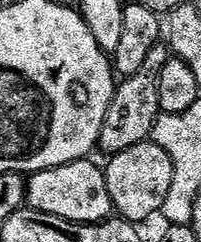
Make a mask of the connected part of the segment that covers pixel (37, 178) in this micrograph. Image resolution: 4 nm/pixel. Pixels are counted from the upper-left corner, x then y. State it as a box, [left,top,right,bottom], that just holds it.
[26,159,113,225]

